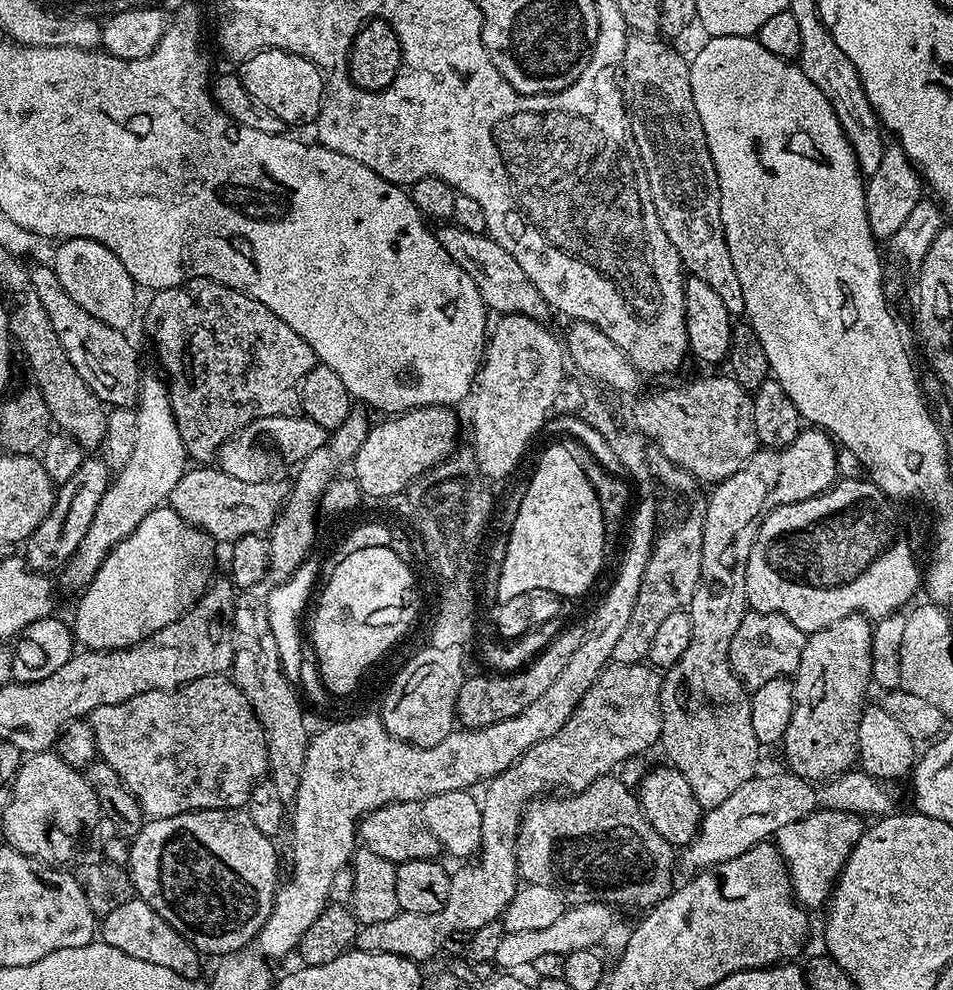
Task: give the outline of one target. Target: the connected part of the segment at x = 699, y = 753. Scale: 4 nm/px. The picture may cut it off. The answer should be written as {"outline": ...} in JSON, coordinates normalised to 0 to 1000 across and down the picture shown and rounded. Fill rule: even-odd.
{"outline":[[[855,430],[845,431],[837,438],[837,442],[833,442],[833,446],[829,446],[829,451],[824,453],[799,452],[785,464],[783,471],[779,471],[779,475],[774,475],[774,479],[766,479],[766,483],[757,485],[754,489],[744,496],[747,498],[743,501],[743,510],[737,513],[739,522],[739,530],[737,531],[737,580],[732,584],[732,596],[728,596],[728,604],[720,615],[724,620],[724,629],[728,631],[724,640],[724,653],[720,653],[720,658],[716,660],[716,665],[711,669],[707,669],[707,673],[696,680],[693,693],[693,752],[695,757],[697,756],[698,762],[701,763],[700,771],[704,775],[711,777],[716,782],[716,786],[720,786],[720,790],[724,790],[724,798],[728,798],[728,806],[732,806],[736,817],[742,818],[757,814],[758,810],[766,805],[766,802],[770,802],[770,798],[774,797],[774,794],[788,788],[789,784],[794,783],[796,776],[793,775],[797,772],[800,753],[795,749],[795,745],[791,745],[791,733],[787,730],[789,705],[786,696],[782,695],[780,689],[773,685],[764,668],[766,665],[766,648],[770,645],[770,640],[779,629],[779,624],[787,617],[785,605],[783,604],[783,572],[787,568],[787,556],[791,556],[791,547],[795,543],[795,535],[800,531],[800,527],[813,513],[832,509],[833,507],[846,507],[846,503],[854,503],[877,488],[879,484],[877,476],[878,456],[879,449],[876,443],[870,440],[868,436]]]}

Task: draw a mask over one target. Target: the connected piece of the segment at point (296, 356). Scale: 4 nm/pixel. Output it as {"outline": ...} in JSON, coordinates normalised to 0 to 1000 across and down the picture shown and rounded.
{"outline":[[[194,283],[182,291],[161,294],[156,299],[159,300],[155,312],[152,315],[150,312],[149,323],[151,319],[151,331],[164,346],[183,426],[187,426],[187,438],[198,466],[226,466],[229,454],[238,444],[276,420],[308,420],[316,415],[315,391],[334,365],[329,354],[288,313],[279,313],[275,305],[267,305],[267,301],[224,283]]]}

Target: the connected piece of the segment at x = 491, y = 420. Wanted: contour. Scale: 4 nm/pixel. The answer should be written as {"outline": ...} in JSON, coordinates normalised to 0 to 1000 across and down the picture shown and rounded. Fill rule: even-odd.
{"outline":[[[548,317],[526,318],[519,324],[510,343],[508,367],[497,389],[495,404],[495,444],[504,476],[513,486],[533,481],[546,469],[554,447],[569,436],[581,413],[581,402],[594,383],[594,353],[587,338],[582,339],[574,326]]]}

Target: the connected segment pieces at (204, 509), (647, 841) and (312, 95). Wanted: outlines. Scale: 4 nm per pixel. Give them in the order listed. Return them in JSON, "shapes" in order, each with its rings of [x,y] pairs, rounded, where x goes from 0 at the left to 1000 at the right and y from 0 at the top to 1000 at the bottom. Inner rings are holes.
{"shapes":[[[[201,471],[183,491],[178,511],[196,529],[221,541],[224,546],[247,547],[255,541],[272,541],[280,538],[289,529],[295,512],[302,503],[303,494],[294,489],[275,487],[250,487],[227,471]]],[[[639,782],[619,790],[610,800],[575,802],[558,809],[550,818],[546,841],[541,847],[541,870],[547,890],[578,895],[601,914],[625,910],[643,918],[679,919],[695,911],[705,901],[705,884],[711,878],[711,861],[678,826],[672,805],[659,797],[650,783]]],[[[279,48],[269,53],[251,66],[250,76],[258,95],[275,103],[283,115],[292,115],[299,127],[306,125],[326,126],[336,114],[336,104],[340,98],[340,79],[335,69],[307,53],[297,53],[291,48]]]]}

